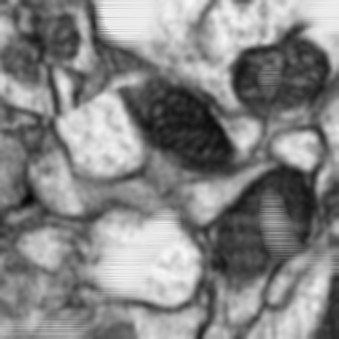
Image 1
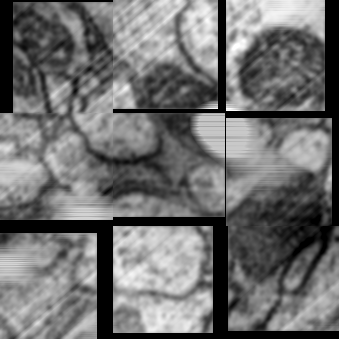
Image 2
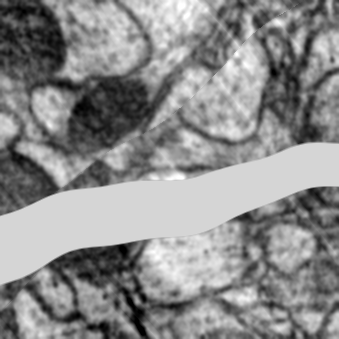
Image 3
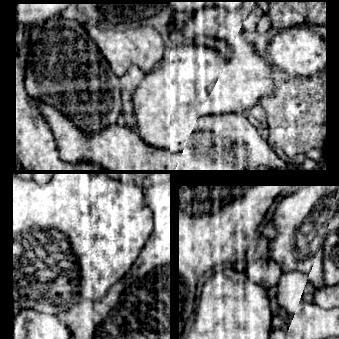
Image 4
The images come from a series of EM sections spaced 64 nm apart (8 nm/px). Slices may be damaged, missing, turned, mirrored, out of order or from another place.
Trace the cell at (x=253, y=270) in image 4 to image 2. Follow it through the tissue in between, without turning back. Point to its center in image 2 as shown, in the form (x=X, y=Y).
(x=85, y=85)

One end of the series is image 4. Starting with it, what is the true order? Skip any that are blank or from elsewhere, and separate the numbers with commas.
4, 2, 1, 3

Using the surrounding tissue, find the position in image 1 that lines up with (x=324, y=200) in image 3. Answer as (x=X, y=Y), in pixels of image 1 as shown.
(x=16, y=204)

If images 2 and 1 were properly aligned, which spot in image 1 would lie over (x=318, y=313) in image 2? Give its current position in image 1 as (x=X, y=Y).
(x=298, y=326)

